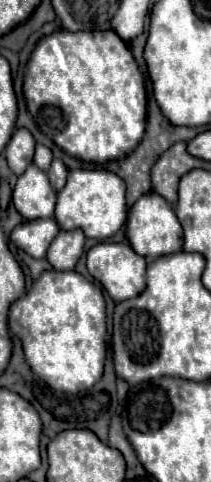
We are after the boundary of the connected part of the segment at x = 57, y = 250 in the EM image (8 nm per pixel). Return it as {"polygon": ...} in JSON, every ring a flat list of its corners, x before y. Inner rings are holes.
{"polygon":[[61,230,47,252,47,260,55,270,73,270,85,248,85,234,81,230]]}

